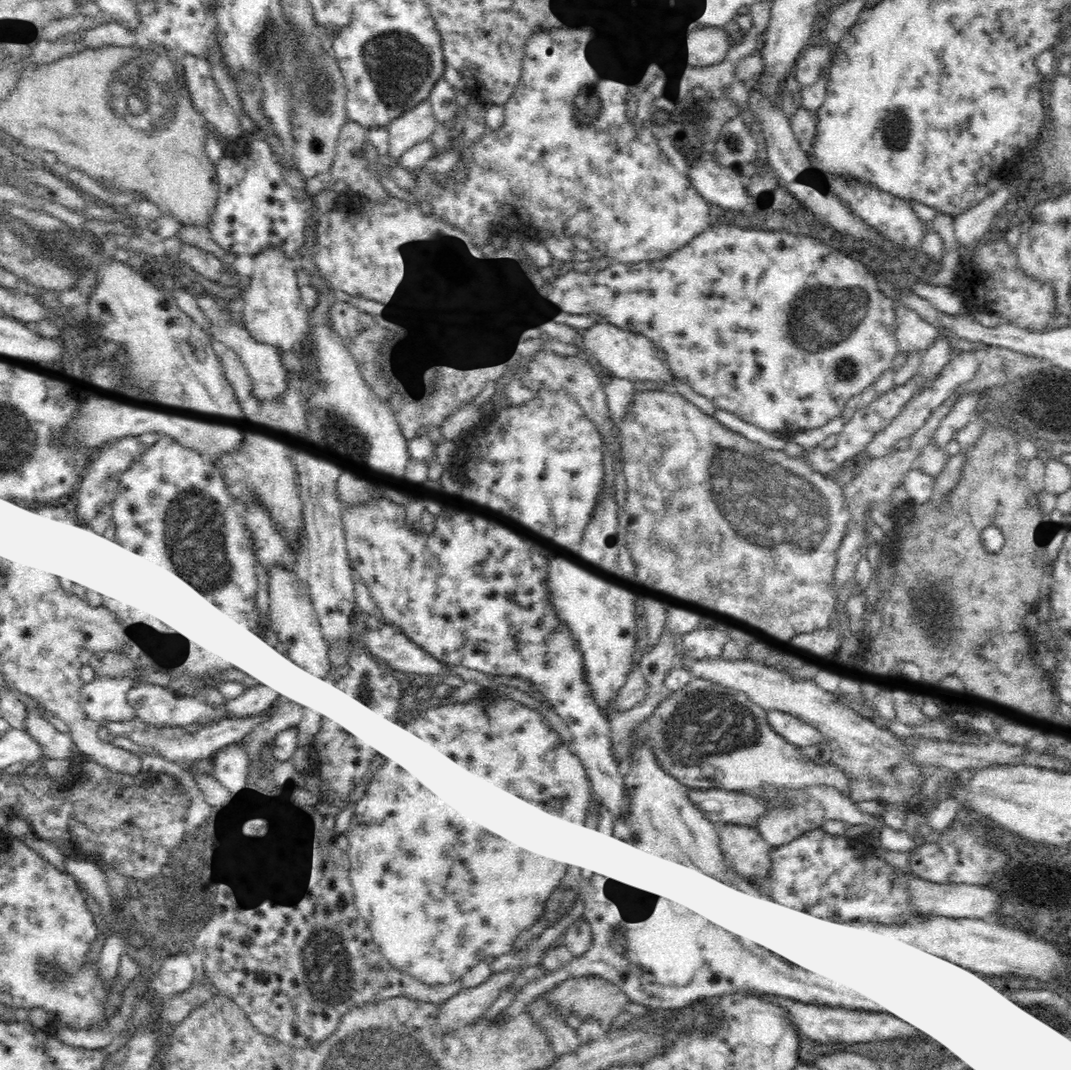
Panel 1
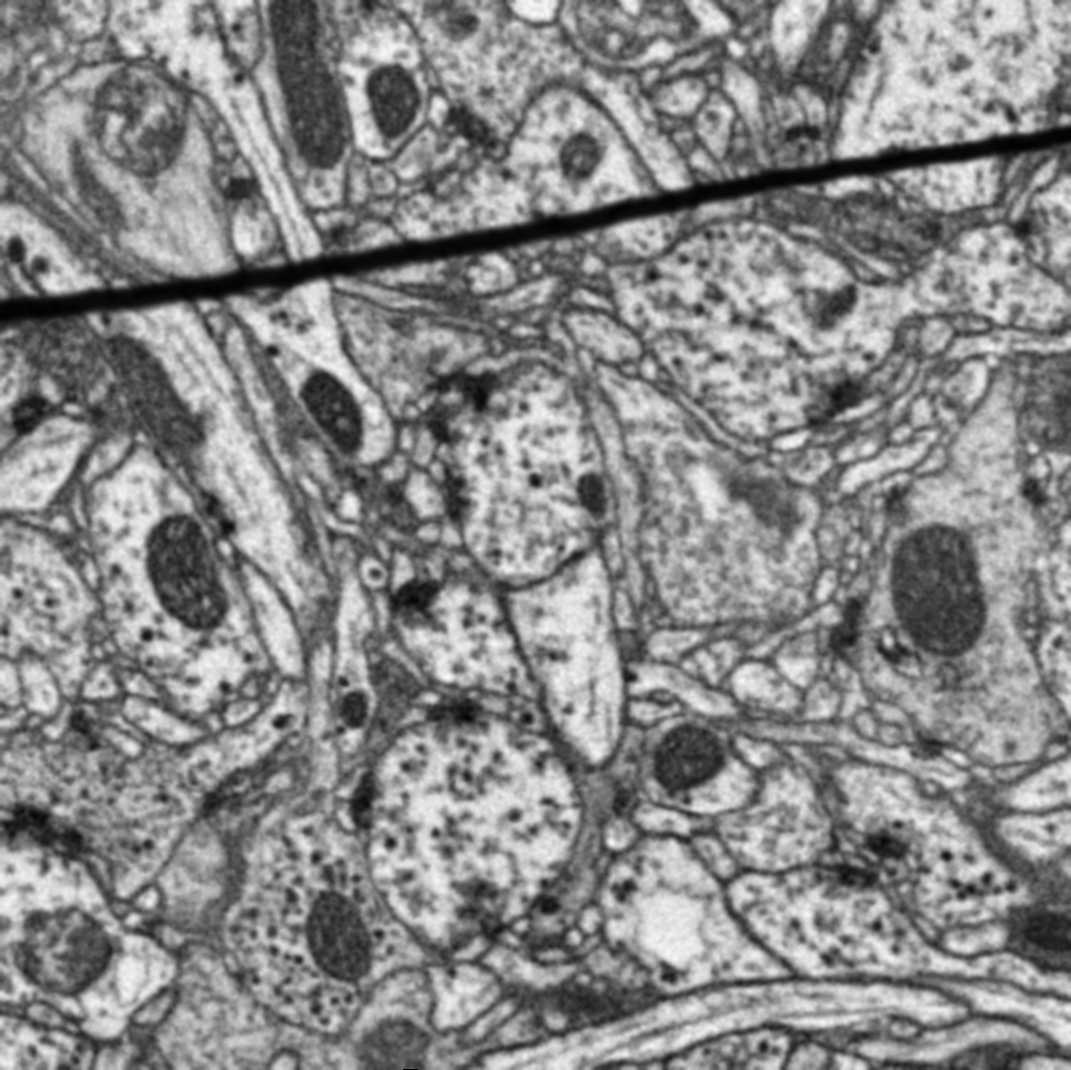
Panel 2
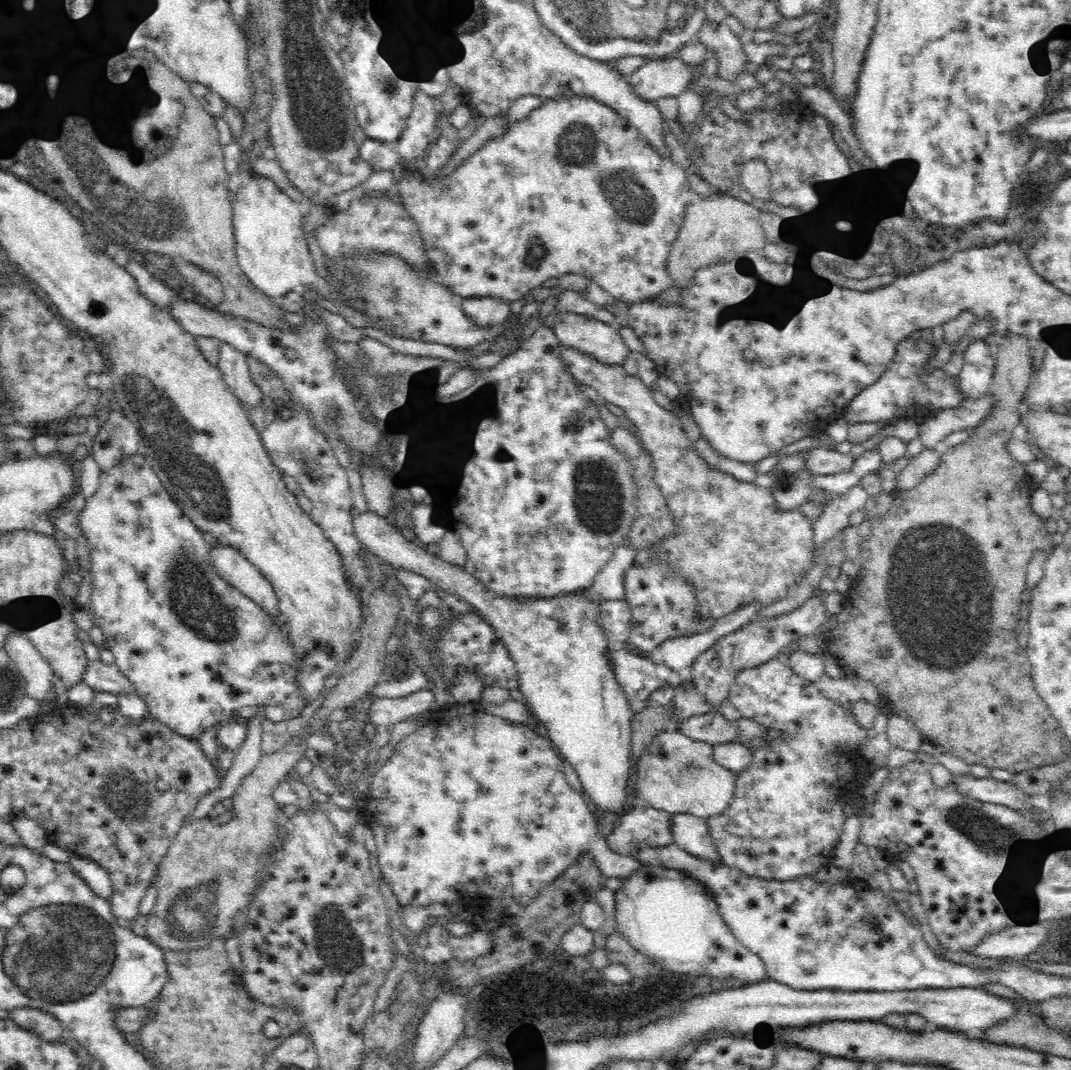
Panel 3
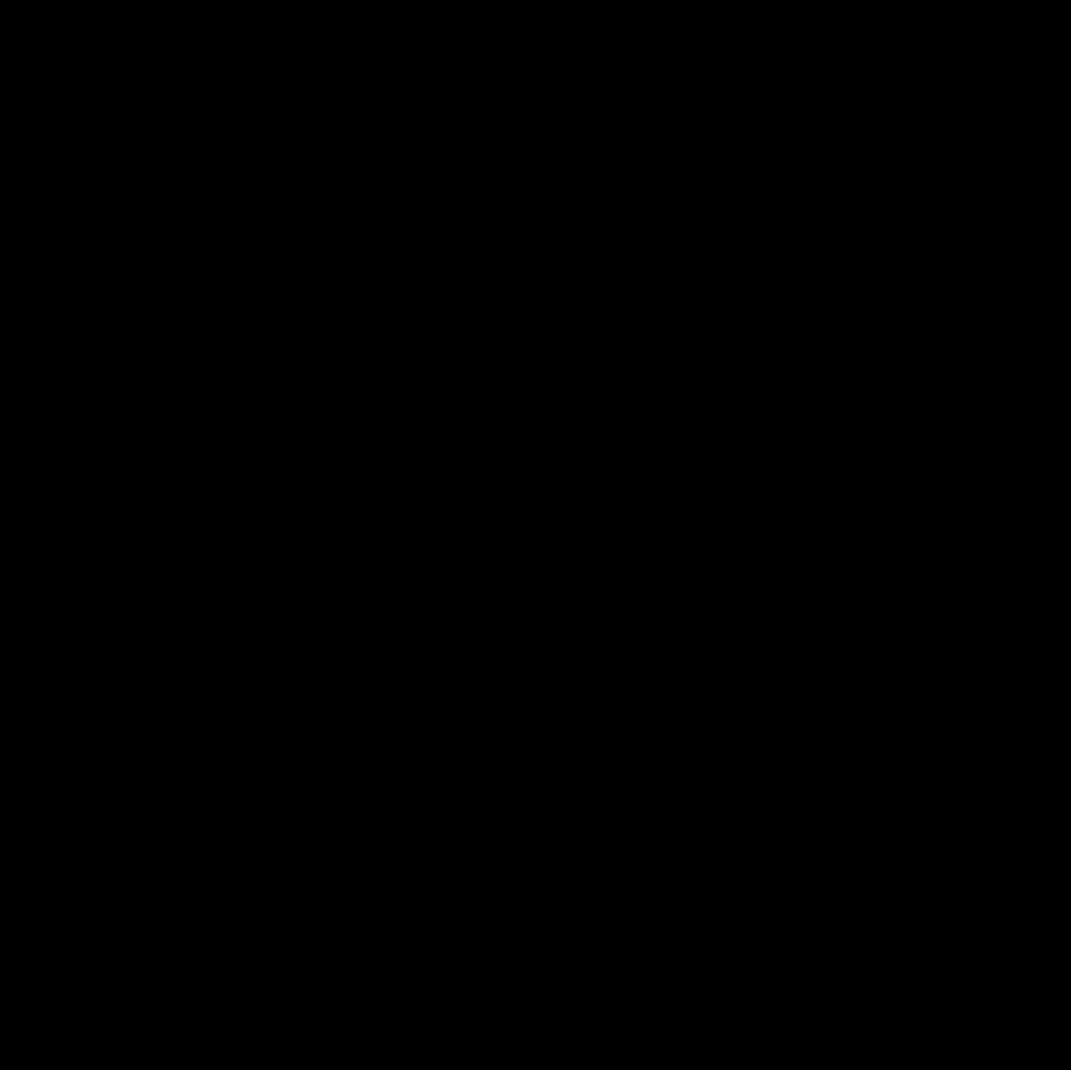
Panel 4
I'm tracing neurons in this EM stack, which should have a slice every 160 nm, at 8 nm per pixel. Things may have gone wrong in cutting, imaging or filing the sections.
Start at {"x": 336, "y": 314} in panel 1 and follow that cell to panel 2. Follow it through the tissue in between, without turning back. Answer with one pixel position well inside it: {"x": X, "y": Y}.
{"x": 400, "y": 355}

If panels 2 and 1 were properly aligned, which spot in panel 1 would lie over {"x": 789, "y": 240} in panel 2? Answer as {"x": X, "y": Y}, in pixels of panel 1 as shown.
{"x": 800, "y": 246}

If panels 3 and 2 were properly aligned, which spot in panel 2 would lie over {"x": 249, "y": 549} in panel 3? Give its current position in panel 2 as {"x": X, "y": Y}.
{"x": 247, "y": 538}

